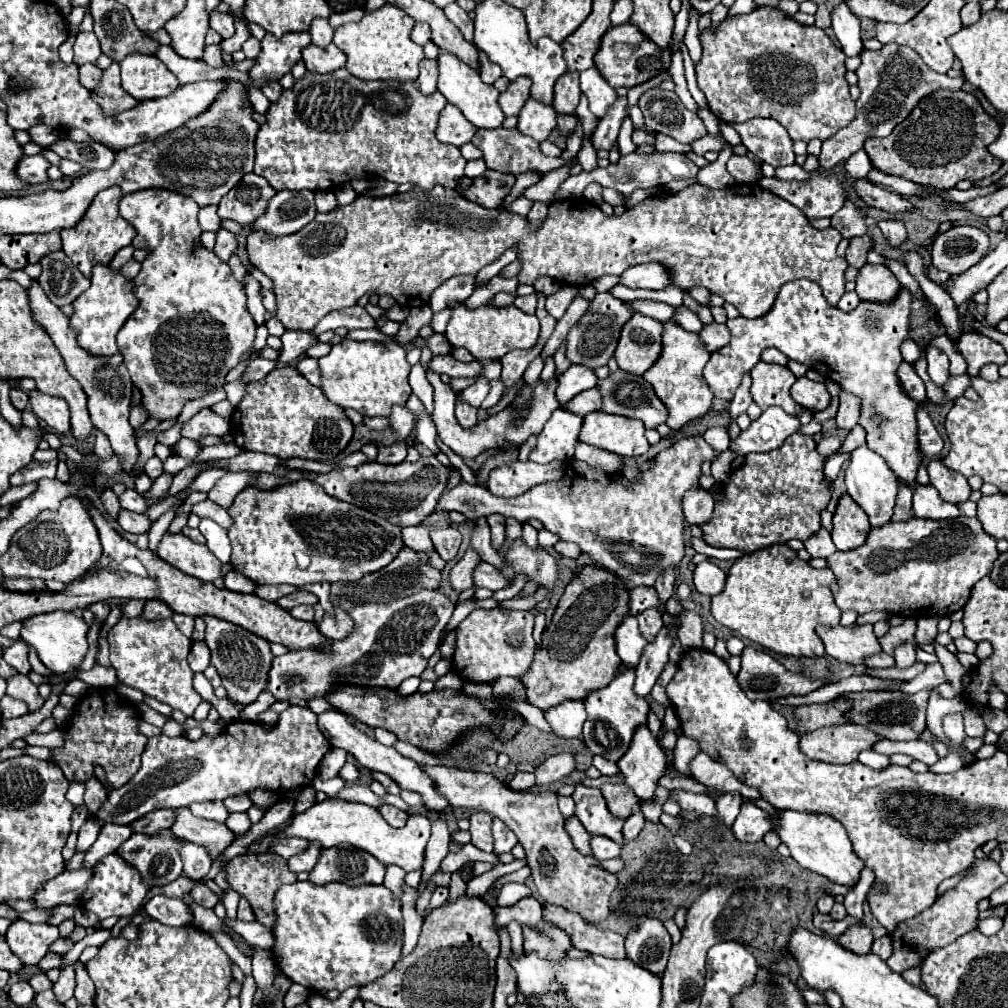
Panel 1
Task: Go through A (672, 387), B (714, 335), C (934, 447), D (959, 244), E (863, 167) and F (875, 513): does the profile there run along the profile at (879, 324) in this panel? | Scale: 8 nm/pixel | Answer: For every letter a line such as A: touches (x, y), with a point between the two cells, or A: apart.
A: touches (705, 378)
B: touches (727, 342)
C: touches (917, 432)
D: apart
E: apart
F: touches (884, 460)

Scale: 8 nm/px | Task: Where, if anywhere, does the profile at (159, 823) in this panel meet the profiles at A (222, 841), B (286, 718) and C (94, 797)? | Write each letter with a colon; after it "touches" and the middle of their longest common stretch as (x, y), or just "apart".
A: touches (174, 818)
B: touches (151, 811)
C: apart

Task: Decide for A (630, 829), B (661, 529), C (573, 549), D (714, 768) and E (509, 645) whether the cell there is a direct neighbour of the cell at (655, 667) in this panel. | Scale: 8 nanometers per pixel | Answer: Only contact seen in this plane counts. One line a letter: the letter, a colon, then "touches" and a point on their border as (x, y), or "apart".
A: apart
B: apart
C: apart
D: apart
E: apart

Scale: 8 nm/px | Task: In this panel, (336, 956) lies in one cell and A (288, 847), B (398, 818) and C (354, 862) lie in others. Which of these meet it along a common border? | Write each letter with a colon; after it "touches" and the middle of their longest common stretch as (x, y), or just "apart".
A: apart
B: apart
C: touches (344, 883)

